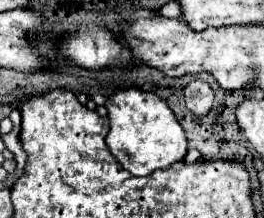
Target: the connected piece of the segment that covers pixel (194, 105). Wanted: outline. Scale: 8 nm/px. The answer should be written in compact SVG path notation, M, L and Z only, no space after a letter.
M195 79L191 81L185 89L185 103L187 103L187 109L191 113L195 113L197 117L205 117L209 111L211 111L211 105L213 105L213 99L215 99L215 93L211 89L211 85L203 79Z

